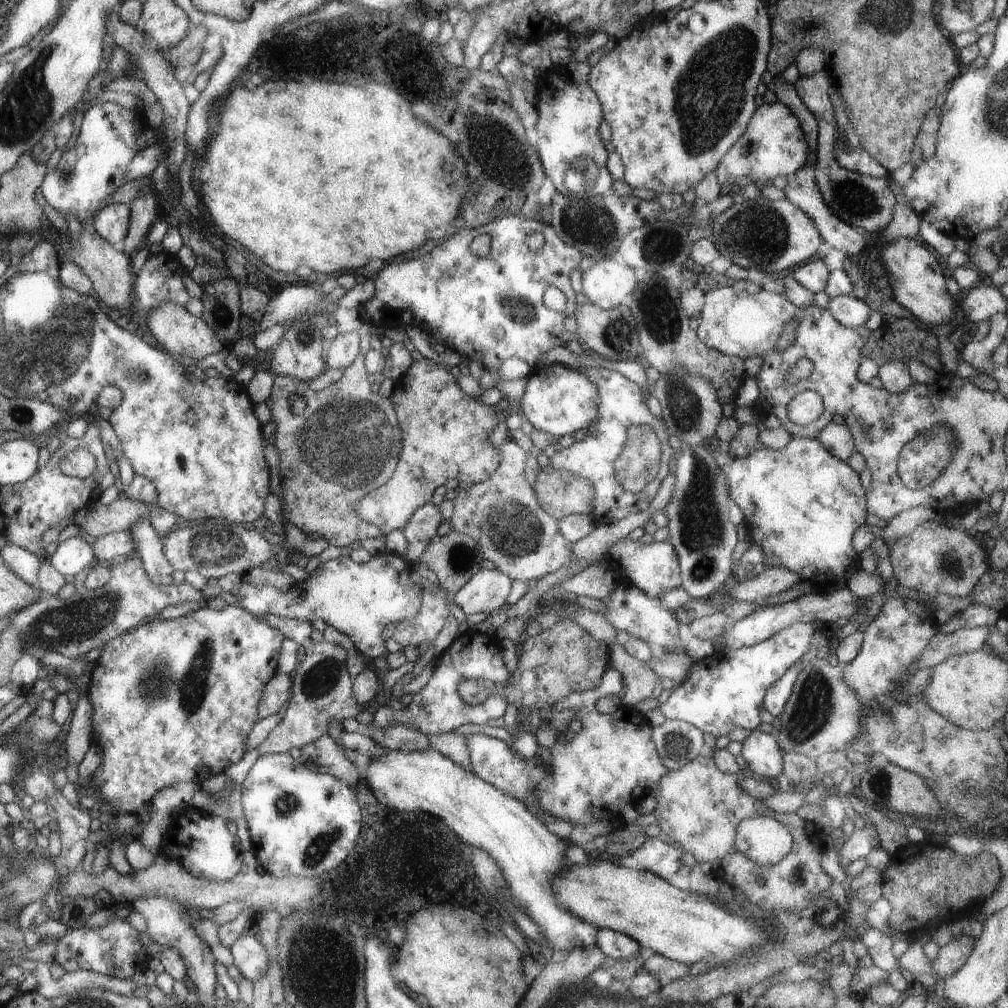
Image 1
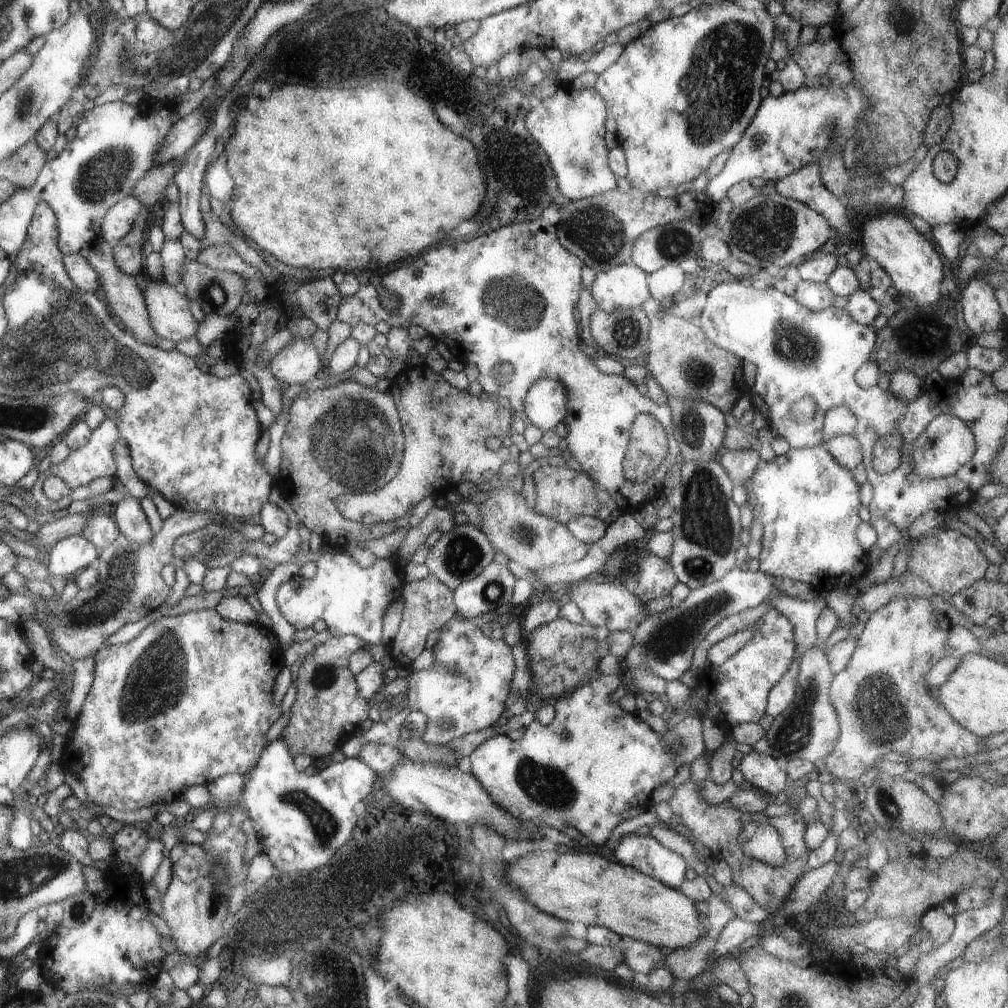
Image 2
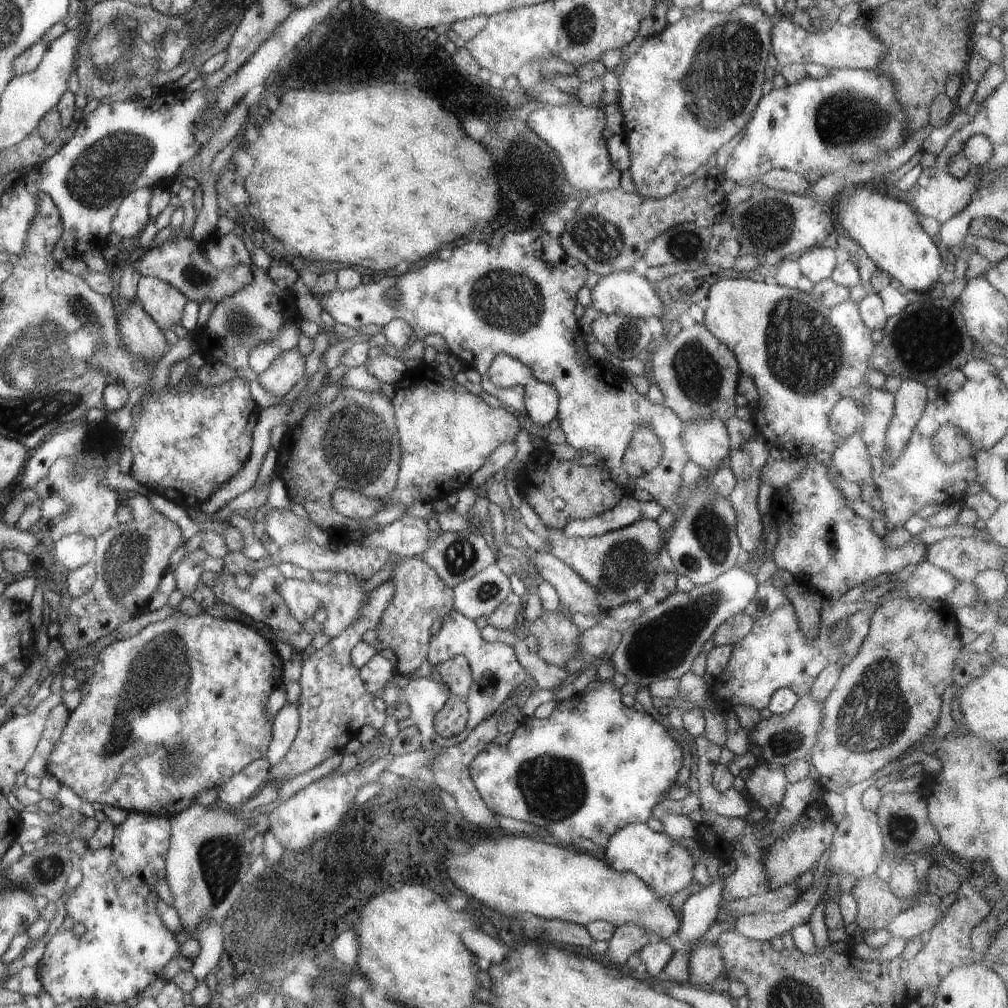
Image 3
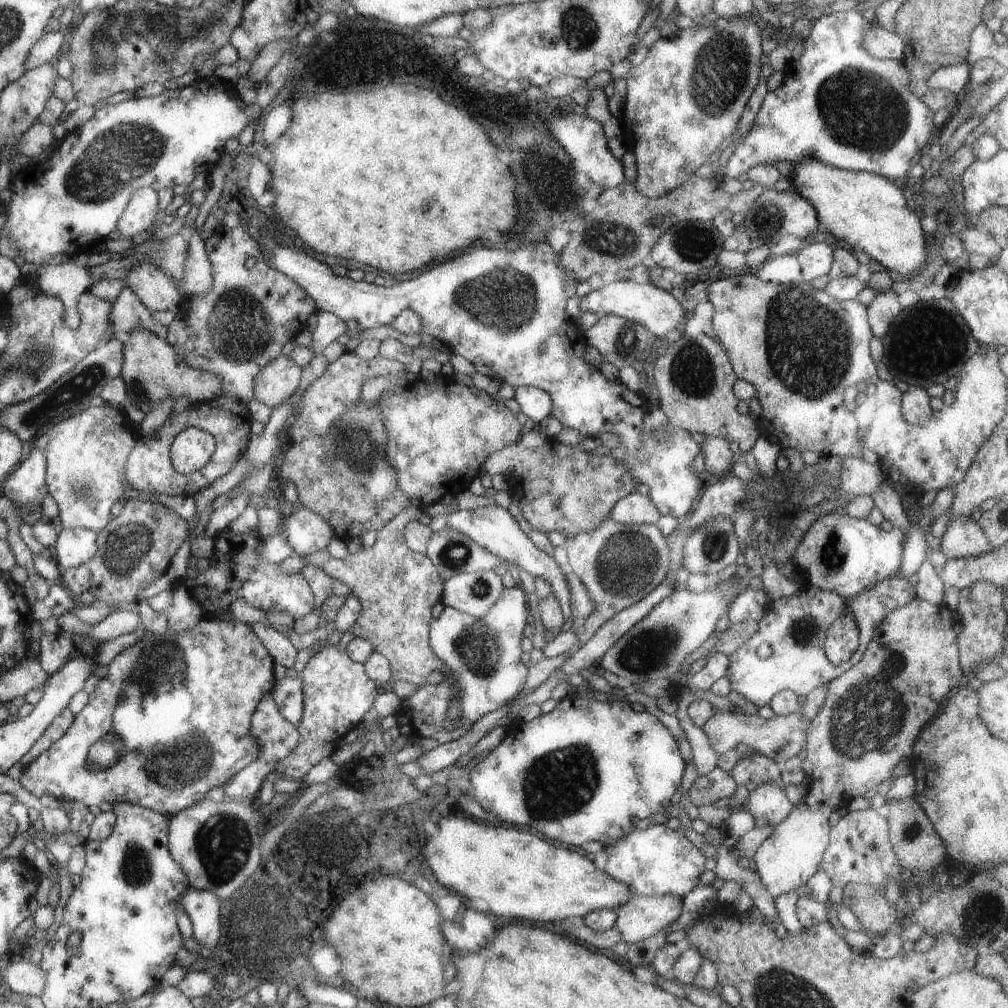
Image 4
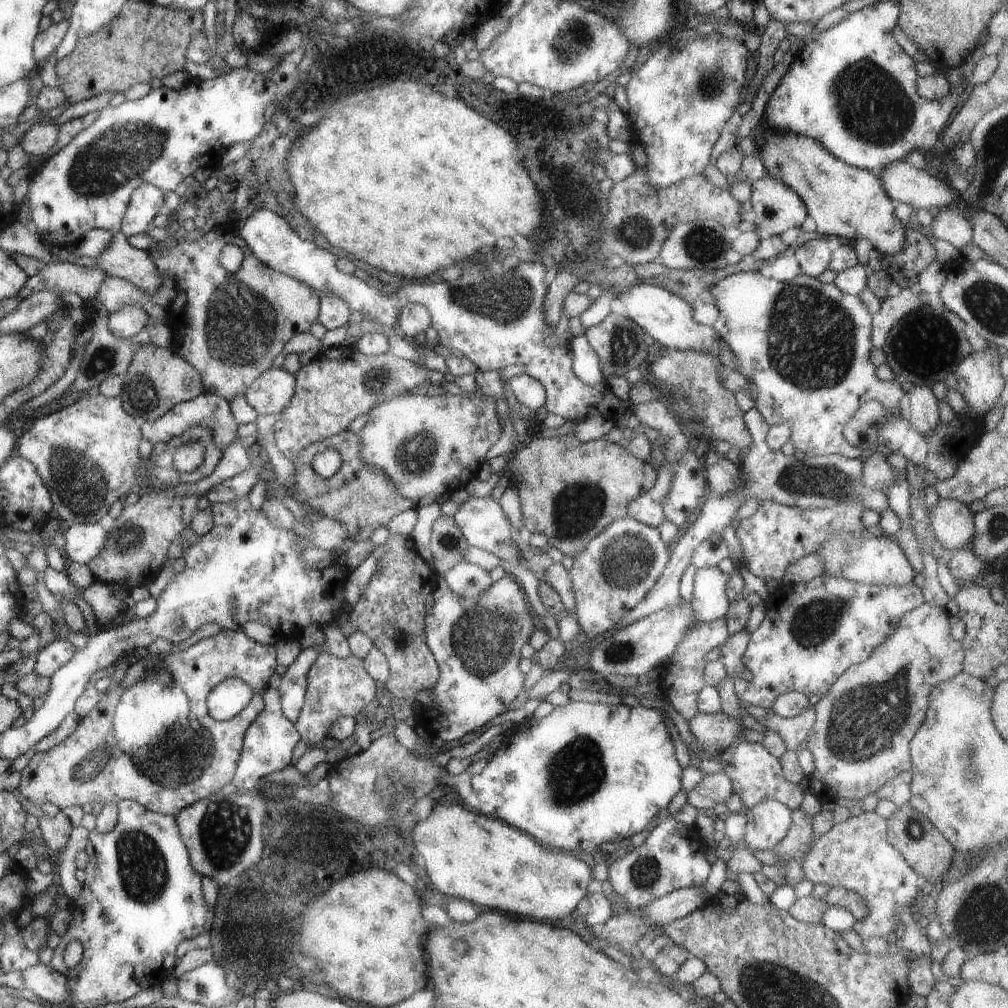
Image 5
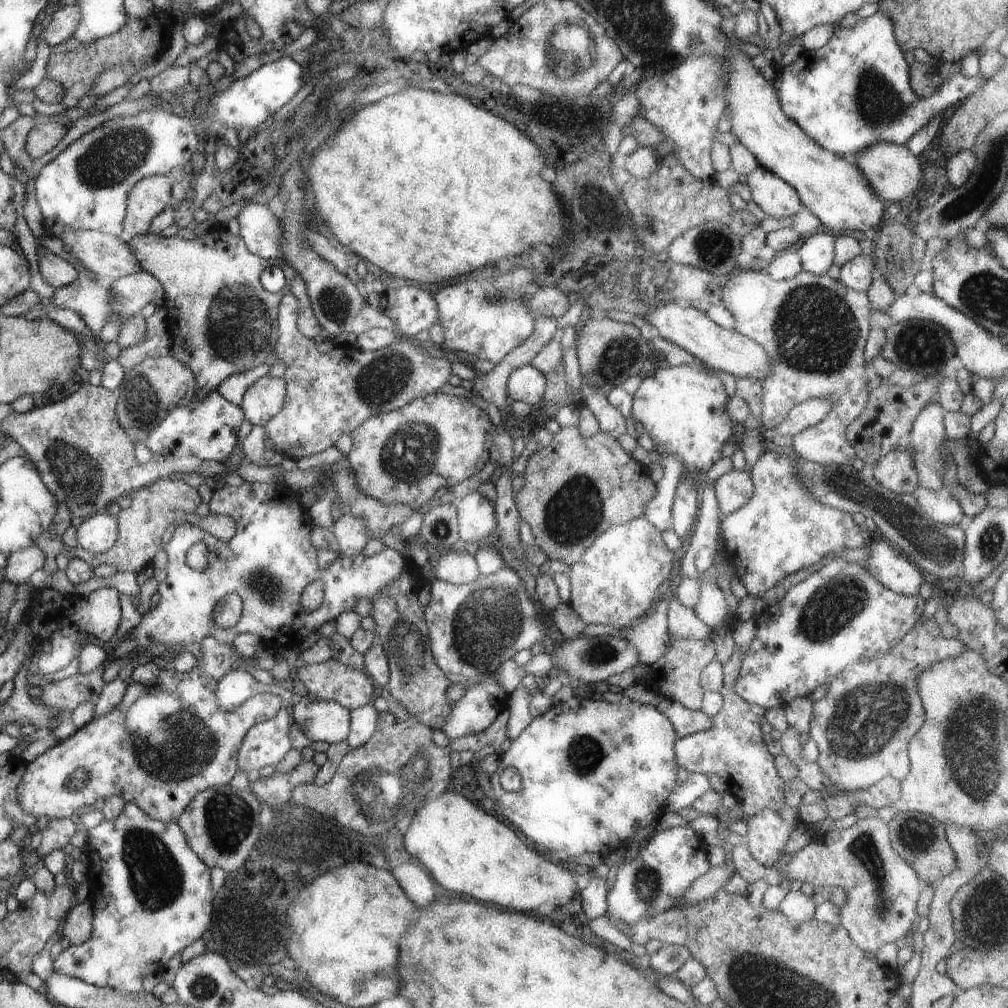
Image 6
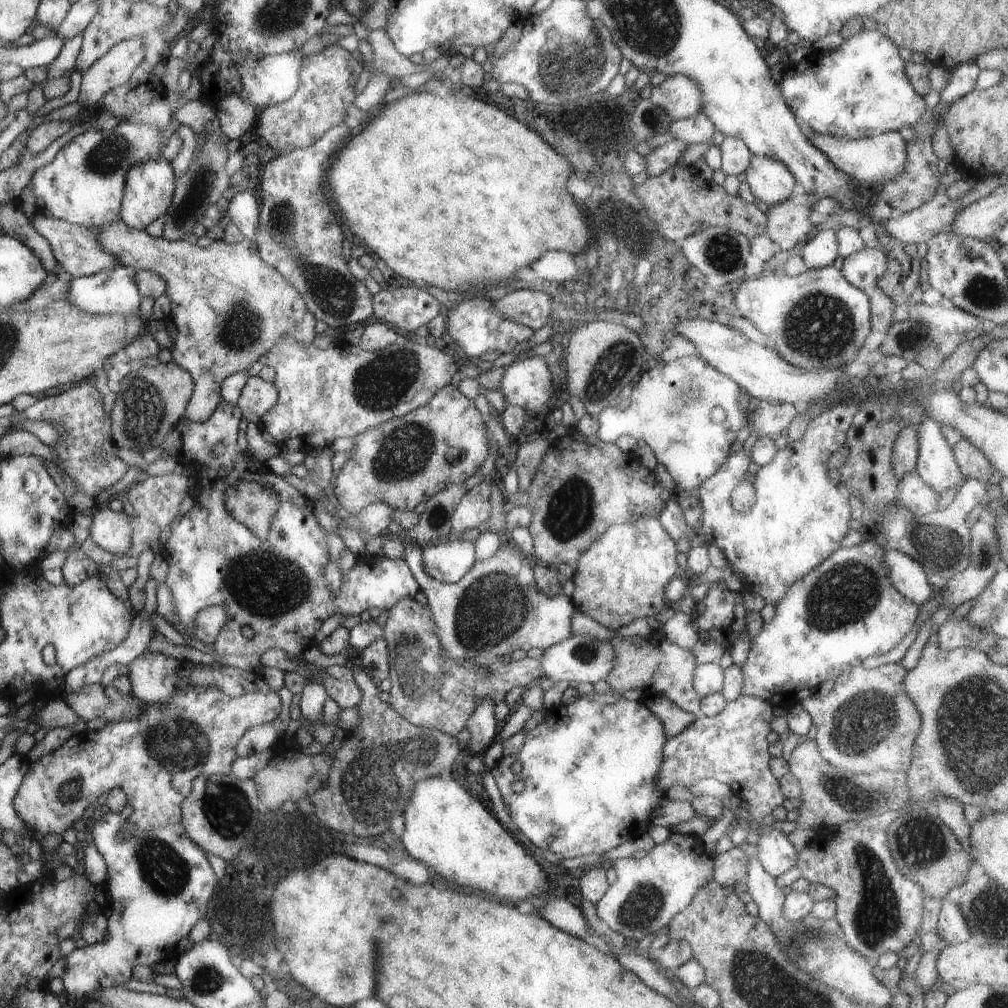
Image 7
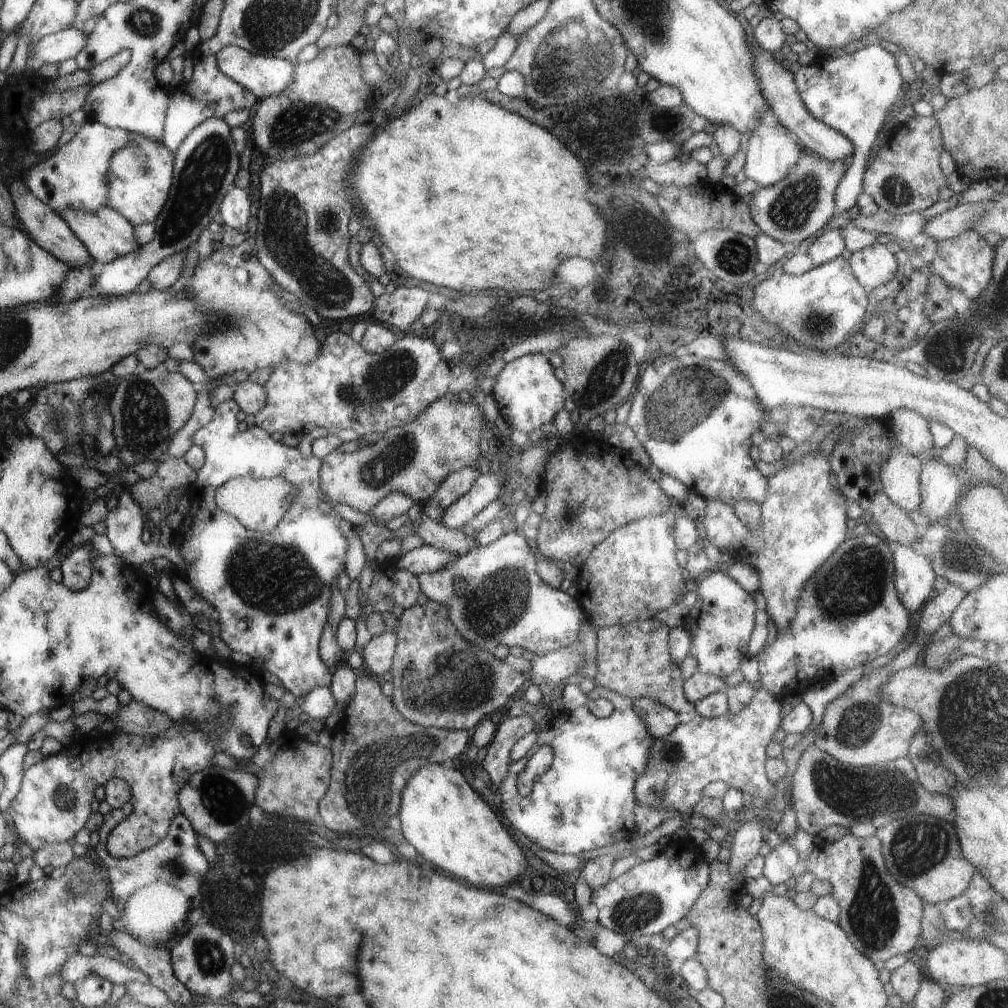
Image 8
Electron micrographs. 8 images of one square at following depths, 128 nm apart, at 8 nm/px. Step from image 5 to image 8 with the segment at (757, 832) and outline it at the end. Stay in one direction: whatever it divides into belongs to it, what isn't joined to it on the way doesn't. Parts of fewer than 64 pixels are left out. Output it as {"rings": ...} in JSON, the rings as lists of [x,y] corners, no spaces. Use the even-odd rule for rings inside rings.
{"rings":[[[784,838],[784,842],[771,849],[764,857],[762,875],[771,885],[780,882],[791,884],[798,871],[799,860],[797,852],[791,845],[791,839]]]}

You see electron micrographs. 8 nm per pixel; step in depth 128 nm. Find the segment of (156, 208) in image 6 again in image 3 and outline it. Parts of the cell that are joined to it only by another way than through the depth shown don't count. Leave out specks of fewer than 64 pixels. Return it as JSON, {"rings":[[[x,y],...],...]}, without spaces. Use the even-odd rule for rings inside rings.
{"rings":[[[145,187],[135,189],[125,196],[111,219],[110,232],[118,234],[120,238],[138,236],[151,221],[148,213],[151,197],[152,189]]]}

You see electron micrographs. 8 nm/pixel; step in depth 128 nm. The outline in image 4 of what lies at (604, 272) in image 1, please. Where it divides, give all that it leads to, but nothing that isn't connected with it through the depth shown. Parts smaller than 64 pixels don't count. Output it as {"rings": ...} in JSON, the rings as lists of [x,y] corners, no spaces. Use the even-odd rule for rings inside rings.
{"rings":[[[631,278],[627,280],[615,280],[614,282],[609,282],[609,284],[602,284],[597,290],[591,290],[589,294],[583,296],[583,298],[579,299],[579,310],[581,313],[583,312],[591,312],[591,313],[601,313],[601,314],[615,314],[615,316],[623,316],[623,318],[627,318],[627,320],[631,320],[631,322],[635,324],[641,324],[641,326],[645,326],[649,333],[658,338],[664,338],[667,332],[671,332],[676,330],[676,328],[680,328],[683,333],[682,327],[686,321],[686,318],[689,314],[685,314],[683,312],[683,308],[681,308],[681,304],[669,294],[669,292],[665,292],[665,290],[661,290],[661,288],[657,288],[657,286],[651,286],[651,284],[633,284],[635,280],[631,280]]]}

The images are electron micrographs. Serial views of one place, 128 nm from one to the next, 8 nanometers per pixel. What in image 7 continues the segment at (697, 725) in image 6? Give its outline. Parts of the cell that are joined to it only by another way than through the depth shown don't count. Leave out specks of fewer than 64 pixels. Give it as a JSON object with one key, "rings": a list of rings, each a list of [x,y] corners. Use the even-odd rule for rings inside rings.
{"rings":[[[648,696],[641,700],[655,718],[659,719],[665,738],[671,738],[680,733],[691,721],[697,717],[681,710],[675,704],[670,703],[664,696]]]}

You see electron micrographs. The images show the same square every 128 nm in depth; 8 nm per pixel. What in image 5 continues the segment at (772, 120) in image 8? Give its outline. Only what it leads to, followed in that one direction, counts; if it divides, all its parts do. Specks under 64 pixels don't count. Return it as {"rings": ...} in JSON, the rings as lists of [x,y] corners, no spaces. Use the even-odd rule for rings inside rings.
{"rings":[[[769,175],[750,184],[750,210],[746,213],[757,232],[779,235],[787,228],[799,226],[806,216],[798,194]]]}

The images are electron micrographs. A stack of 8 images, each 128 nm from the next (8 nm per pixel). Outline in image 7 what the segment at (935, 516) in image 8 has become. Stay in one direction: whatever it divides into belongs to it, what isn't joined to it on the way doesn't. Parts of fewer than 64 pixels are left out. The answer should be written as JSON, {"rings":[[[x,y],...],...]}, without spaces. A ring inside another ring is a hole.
{"rings":[[[922,417],[922,422],[917,429],[918,455],[913,470],[919,475],[919,478],[936,495],[945,492],[948,488],[961,485],[965,478],[959,472],[959,468],[953,460],[953,453],[948,442],[945,442],[940,433],[940,424],[929,417]]]}

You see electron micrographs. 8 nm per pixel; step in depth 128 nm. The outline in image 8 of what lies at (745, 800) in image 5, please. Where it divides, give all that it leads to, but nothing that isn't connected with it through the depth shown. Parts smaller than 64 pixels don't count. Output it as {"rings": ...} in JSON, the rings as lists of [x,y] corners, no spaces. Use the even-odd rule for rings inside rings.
{"rings":[[[759,689],[739,714],[728,710],[716,717],[692,716],[687,722],[679,723],[666,735],[654,738],[649,745],[646,761],[641,774],[635,779],[632,794],[637,805],[652,809],[674,810],[681,818],[692,815],[693,805],[701,798],[703,787],[711,781],[722,780],[729,787],[745,792],[752,798],[762,797],[771,812],[772,791],[775,783],[765,778],[765,747],[772,741],[771,735],[777,730],[781,716],[781,702],[765,689]]]}

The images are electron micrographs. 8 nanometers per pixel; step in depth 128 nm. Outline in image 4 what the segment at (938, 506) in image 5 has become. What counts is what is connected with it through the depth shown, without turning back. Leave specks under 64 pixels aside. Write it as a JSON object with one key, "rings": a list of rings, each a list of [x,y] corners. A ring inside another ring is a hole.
{"rings":[[[957,518],[949,522],[938,544],[940,545],[939,551],[946,559],[975,558],[975,556],[995,550],[995,546],[989,544],[981,528],[968,518],[965,520]]]}

